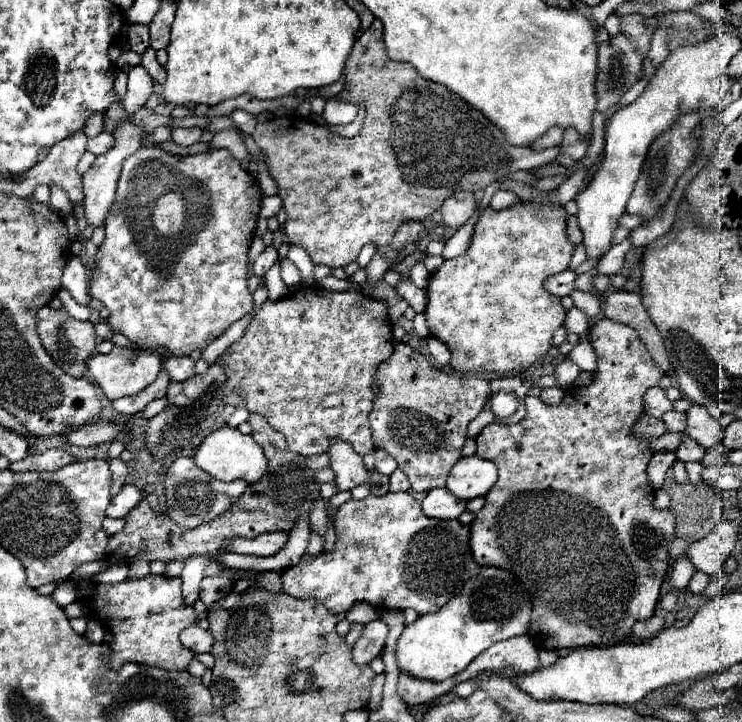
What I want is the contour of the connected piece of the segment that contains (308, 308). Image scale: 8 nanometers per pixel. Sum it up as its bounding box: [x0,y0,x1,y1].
[222,286,394,456]

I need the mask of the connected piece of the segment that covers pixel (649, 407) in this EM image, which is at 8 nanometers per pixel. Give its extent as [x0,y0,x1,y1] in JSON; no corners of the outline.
[644,386,672,418]

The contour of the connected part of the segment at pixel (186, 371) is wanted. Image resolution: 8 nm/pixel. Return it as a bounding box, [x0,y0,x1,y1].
[164,356,194,382]

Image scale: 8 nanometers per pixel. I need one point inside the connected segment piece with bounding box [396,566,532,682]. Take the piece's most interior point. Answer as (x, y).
(492, 606)

